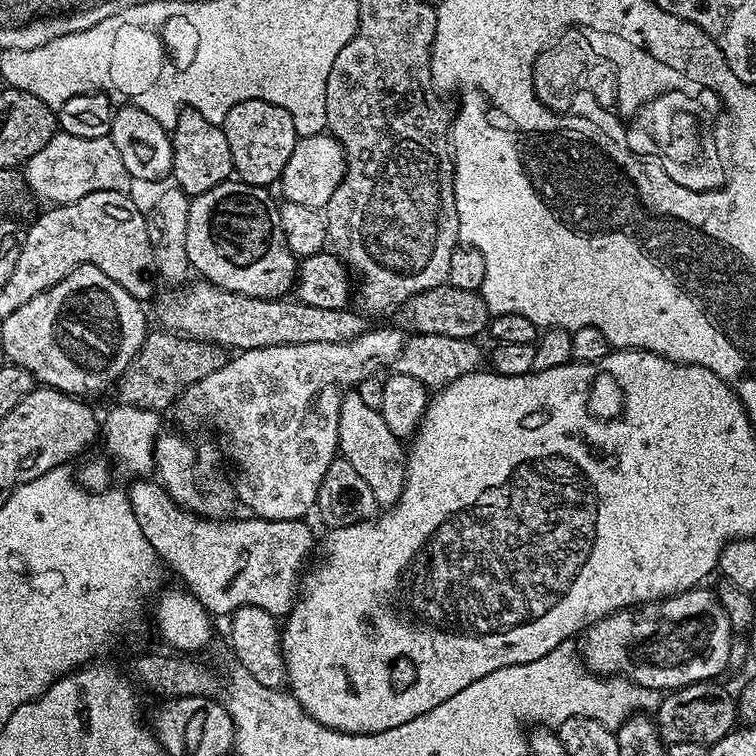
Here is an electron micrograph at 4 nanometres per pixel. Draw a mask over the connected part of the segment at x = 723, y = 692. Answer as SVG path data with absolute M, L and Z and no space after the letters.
M720 682L691 684L669 691L654 709L656 731L665 745L674 742L698 742L710 746L718 742L738 724L738 704Z

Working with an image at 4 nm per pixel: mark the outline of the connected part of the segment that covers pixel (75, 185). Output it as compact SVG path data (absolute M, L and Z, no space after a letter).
M57 131L42 150L31 156L23 165L22 179L27 191L44 198L45 205L69 204L95 192L127 193L132 186L129 172L115 149L111 137L74 138L74 134Z

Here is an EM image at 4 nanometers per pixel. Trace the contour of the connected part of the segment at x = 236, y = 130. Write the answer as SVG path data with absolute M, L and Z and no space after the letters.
M265 100L238 102L226 114L223 122L226 142L230 142L230 158L233 173L246 184L259 188L275 185L280 179L290 154L298 139L294 130L294 118L282 106L274 106Z

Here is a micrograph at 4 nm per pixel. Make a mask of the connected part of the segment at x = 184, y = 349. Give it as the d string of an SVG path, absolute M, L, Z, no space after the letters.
M164 328L149 331L138 354L116 383L117 399L140 408L164 410L183 393L184 389L223 366L228 359L227 351L209 340L198 340Z

